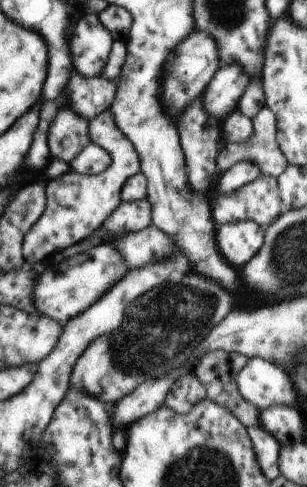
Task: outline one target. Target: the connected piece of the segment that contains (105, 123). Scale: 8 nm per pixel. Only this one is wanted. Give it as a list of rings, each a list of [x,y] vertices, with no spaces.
[[[109,109],[89,120],[89,138],[110,154],[112,163],[106,171],[99,174],[84,175],[70,169],[67,174],[48,180],[45,191],[47,195],[45,210],[41,213],[40,219],[27,231],[22,246],[24,259],[31,266],[50,260],[62,249],[80,243],[95,229],[98,229],[103,224],[103,221],[122,203],[121,189],[126,181],[133,175],[142,172],[141,161],[134,144],[119,130]]]

